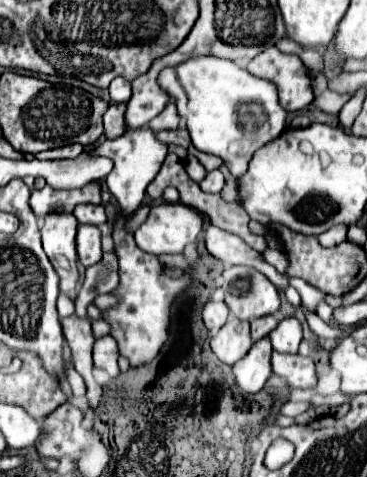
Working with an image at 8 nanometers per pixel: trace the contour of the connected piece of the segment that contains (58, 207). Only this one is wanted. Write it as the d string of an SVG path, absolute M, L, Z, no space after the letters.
M90 183L72 191L60 191L46 185L44 189L34 189L30 195L30 207L38 219L46 217L48 213L72 213L80 203L102 203L100 185Z

